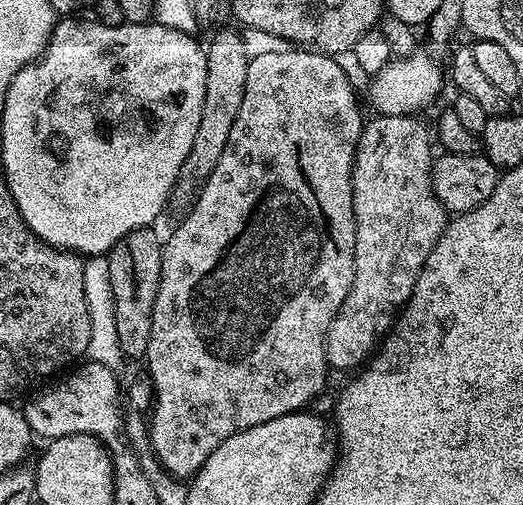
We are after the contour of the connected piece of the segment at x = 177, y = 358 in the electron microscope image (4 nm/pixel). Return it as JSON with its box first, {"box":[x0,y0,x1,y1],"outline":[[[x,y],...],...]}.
{"box":[145,49,365,481],"outline":[[[288,49],[281,53],[250,56],[245,77],[245,97],[241,101],[237,121],[233,121],[233,129],[229,129],[225,153],[221,153],[221,161],[217,161],[213,173],[199,188],[191,212],[180,221],[179,228],[168,239],[166,236],[163,243],[161,281],[157,301],[153,301],[153,329],[149,333],[149,349],[145,356],[146,374],[153,392],[153,406],[149,412],[151,451],[169,474],[184,481],[190,480],[203,468],[209,453],[213,453],[221,441],[265,421],[304,410],[307,402],[314,395],[321,394],[327,383],[327,334],[353,285],[355,214],[351,174],[355,164],[355,147],[365,126],[365,118],[355,100],[357,90],[352,76],[349,71],[347,75],[339,62],[336,56],[314,49]]]}

